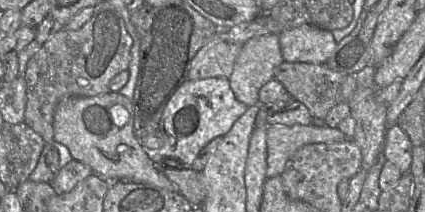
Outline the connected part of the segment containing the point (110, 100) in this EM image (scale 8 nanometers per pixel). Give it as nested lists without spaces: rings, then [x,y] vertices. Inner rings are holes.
[[[109,92],[92,97],[70,97],[63,100],[55,110],[53,128],[54,140],[57,143],[65,145],[74,160],[90,166],[94,174],[107,181],[109,188],[118,181],[128,181],[137,184],[154,185],[170,192],[178,192],[176,185],[158,170],[156,164],[150,159],[144,147],[136,139],[134,135],[134,111],[132,103],[119,92]],[[113,106],[121,106],[125,108],[127,112],[131,111],[133,113],[133,121],[129,121],[122,127],[116,126],[110,117],[110,110]]]

